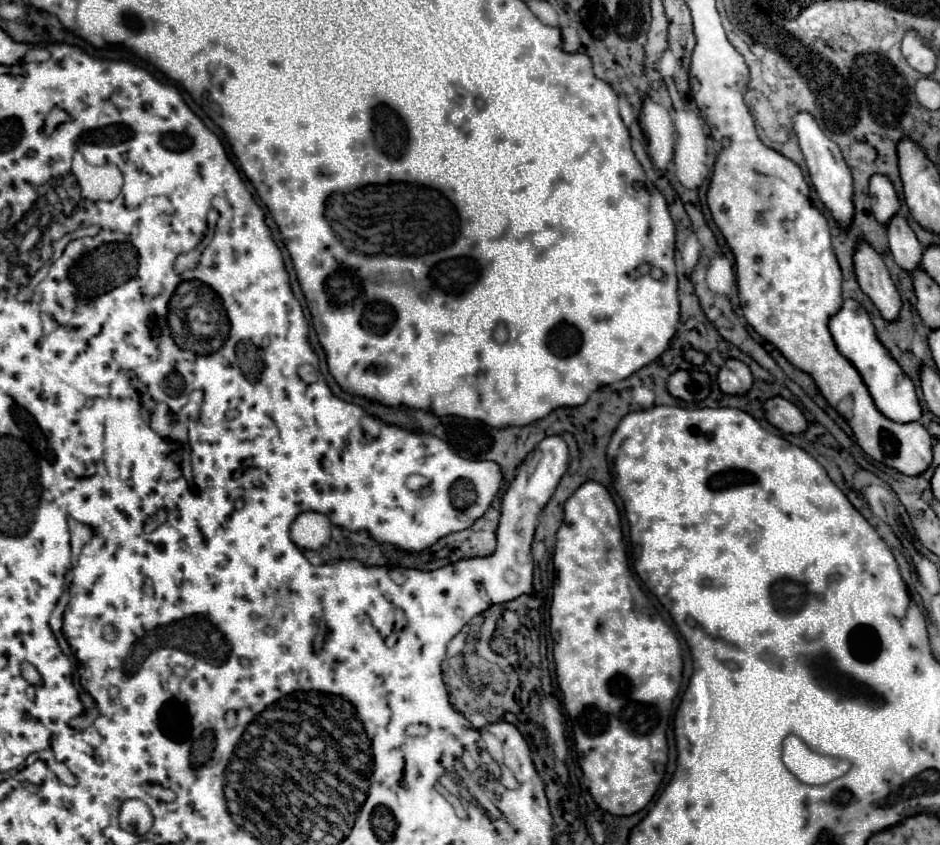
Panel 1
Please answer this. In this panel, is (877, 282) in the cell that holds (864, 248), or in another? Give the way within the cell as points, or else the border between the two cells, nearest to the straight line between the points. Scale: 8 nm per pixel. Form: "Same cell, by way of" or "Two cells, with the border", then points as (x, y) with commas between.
Same cell, by way of (876, 277)

